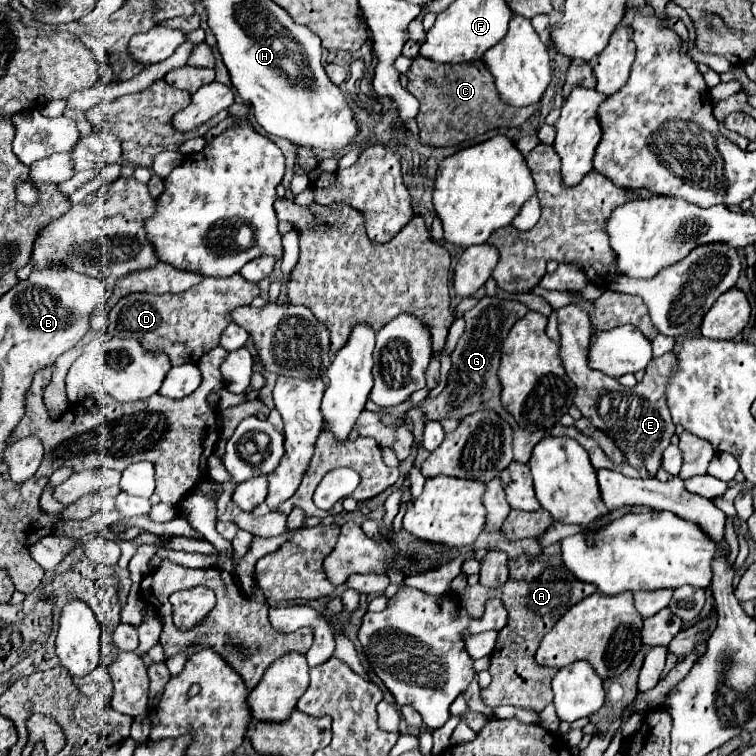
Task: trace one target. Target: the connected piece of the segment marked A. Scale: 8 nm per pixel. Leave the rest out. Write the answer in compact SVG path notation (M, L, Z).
M521 554L517 558L509 560L509 582L505 586L497 586L497 590L487 590L481 584L467 586L461 594L461 606L467 610L471 618L481 618L485 612L485 602L489 598L499 598L503 600L507 612L509 612L509 622L507 626L499 632L497 636L497 646L491 654L491 666L489 674L493 676L489 688L481 690L481 700L497 708L501 704L509 704L515 708L529 708L533 712L541 712L551 700L553 700L553 690L551 690L551 680L557 672L557 668L543 668L537 666L535 662L535 652L539 648L541 638L547 634L549 628L577 602L583 598L591 596L597 588L593 584L585 584L577 580L563 564L561 554L547 556L527 556Z

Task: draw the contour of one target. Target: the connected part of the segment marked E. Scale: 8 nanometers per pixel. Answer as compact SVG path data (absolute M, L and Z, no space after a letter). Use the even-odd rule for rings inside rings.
M571 304L557 310L557 316L559 316L559 334L561 334L559 356L567 376L577 388L573 404L593 426L597 426L601 432L613 438L613 442L623 450L631 466L645 466L651 476L657 474L661 464L661 452L669 446L669 440L675 432L675 424L671 422L671 414L663 396L667 380L673 368L677 366L675 354L667 352L659 358L653 358L645 368L643 380L627 390L615 378L605 376L587 366L587 352L591 340L591 322L587 312L577 304Z

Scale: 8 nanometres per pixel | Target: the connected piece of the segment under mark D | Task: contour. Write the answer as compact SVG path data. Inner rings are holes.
M233 274L231 278L203 278L197 286L189 288L183 294L129 294L121 298L109 312L109 334L115 338L135 338L141 342L145 350L163 350L169 354L171 364L179 366L185 362L197 364L199 358L213 350L219 344L219 336L225 326L231 323L230 314L237 306L247 306L253 298L259 296L259 286L247 282L241 274Z

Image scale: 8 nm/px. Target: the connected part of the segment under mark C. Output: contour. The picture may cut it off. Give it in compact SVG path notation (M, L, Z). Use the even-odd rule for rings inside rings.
M417 56L407 72L407 80L407 90L421 106L415 122L419 126L421 144L427 146L455 146L465 140L473 140L477 134L485 134L487 130L521 126L539 108L537 104L527 108L505 106L497 94L491 72L481 60L465 64L435 64Z

